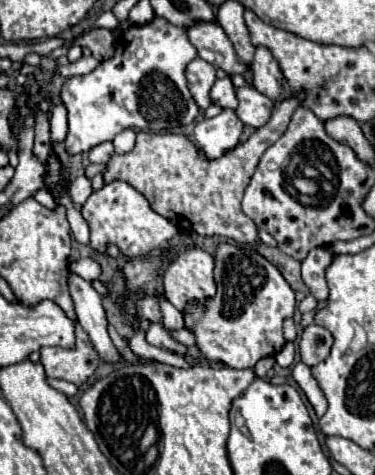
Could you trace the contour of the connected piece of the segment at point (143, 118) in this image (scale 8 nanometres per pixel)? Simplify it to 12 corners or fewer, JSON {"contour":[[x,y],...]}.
{"contour":[[159,17],[65,79],[67,155],[193,123],[197,49]]}

